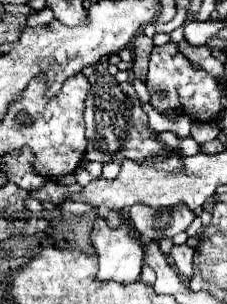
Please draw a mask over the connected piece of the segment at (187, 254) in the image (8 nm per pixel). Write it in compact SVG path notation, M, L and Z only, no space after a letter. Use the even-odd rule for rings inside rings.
M187 244L183 246L173 246L171 250L171 256L173 256L173 262L177 266L177 270L185 276L185 278L191 278L193 276L193 252Z

